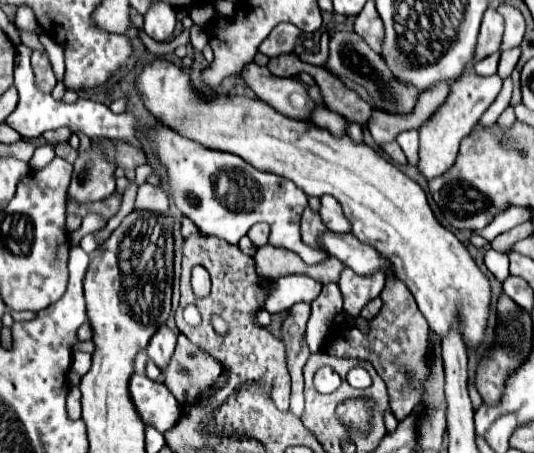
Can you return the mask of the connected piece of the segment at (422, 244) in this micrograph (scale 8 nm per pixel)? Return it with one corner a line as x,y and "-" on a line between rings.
155,59
149,65
145,65
143,73
137,79
137,89
141,91
145,107
179,135
199,141
209,149
235,153
261,171
271,171
275,175
293,181
307,195
313,197
333,195
341,203
343,213
351,221
351,233
359,241
375,247
379,253
383,253
389,259
395,277
407,285
407,289
411,291
411,295
419,305
419,311
425,315
429,327
437,335
445,337
449,327
455,321
459,321
459,329
463,333
467,347
479,347
483,343
487,317
489,317
491,285
487,277
479,271
475,261
471,259
467,247
435,219
427,203
425,191
403,171
399,171
393,163
385,161
379,153
375,153
367,145
355,145
349,137
337,139
331,133
325,133
323,129
307,121
287,119
265,101
247,99
247,97
217,97
213,101
203,99
197,91
193,91
189,75
181,67
163,59

